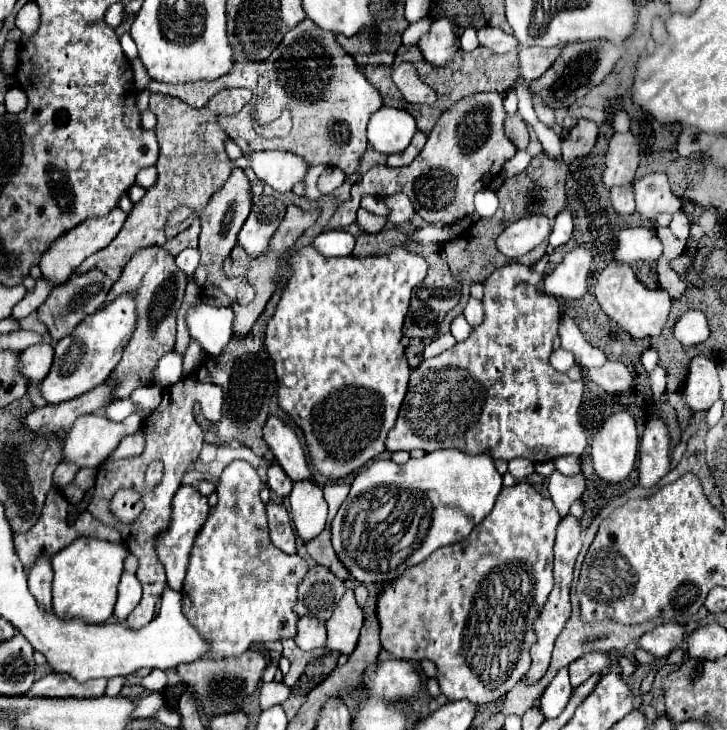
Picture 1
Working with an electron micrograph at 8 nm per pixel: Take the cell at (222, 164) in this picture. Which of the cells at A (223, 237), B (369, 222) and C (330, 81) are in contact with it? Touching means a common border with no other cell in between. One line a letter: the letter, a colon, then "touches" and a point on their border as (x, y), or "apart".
A: touches (217, 190)
B: apart
C: touches (230, 115)

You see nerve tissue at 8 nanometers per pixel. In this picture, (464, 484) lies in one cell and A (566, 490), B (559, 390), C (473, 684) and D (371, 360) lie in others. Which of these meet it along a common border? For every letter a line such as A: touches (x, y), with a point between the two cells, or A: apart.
A: apart
B: touches (462, 451)
C: touches (451, 543)
D: touches (368, 463)

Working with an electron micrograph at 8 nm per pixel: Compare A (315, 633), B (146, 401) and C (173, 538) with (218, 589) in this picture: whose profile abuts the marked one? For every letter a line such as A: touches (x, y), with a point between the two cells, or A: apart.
A: touches (296, 627)
B: apart
C: touches (192, 547)

